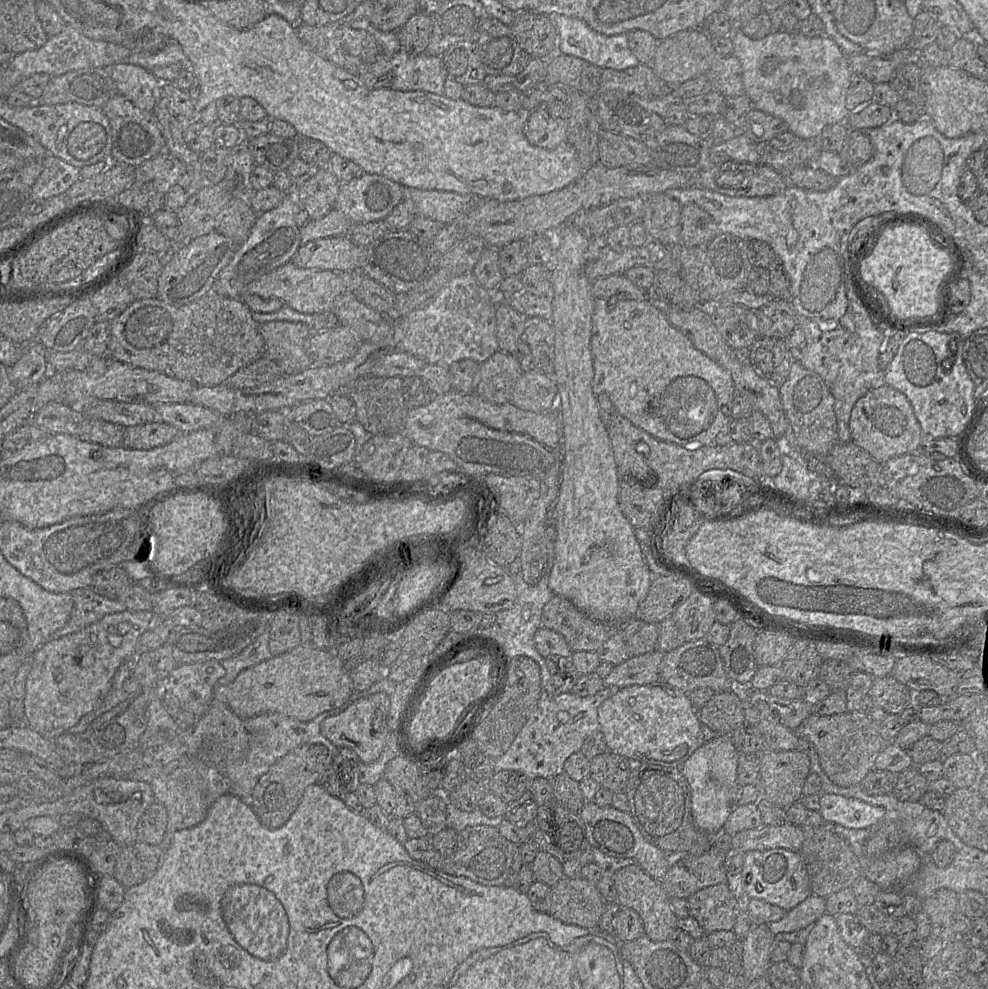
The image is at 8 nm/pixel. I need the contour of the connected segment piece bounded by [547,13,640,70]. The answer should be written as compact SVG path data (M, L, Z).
M556 13L547 16L556 25L558 51L561 54L578 57L596 66L614 70L624 70L640 63L629 49L627 34L604 35L591 29L583 20Z

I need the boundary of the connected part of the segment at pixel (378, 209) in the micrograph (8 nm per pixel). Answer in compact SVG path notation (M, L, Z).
M362 173L340 184L335 208L355 224L383 220L403 201L405 187L378 174Z

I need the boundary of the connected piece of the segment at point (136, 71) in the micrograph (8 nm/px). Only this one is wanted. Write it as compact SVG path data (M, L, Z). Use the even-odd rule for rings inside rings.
M116 63L109 68L119 95L131 101L141 110L153 112L158 102L158 87L162 83L150 70L130 63Z

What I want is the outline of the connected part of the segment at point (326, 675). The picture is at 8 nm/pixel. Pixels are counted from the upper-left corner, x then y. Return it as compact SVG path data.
M299 645L282 655L274 656L243 670L233 682L226 686L216 685L213 697L242 719L265 713L280 713L301 722L309 722L324 712L342 706L353 692L350 672L344 668L344 662L334 650L317 649L312 645Z

